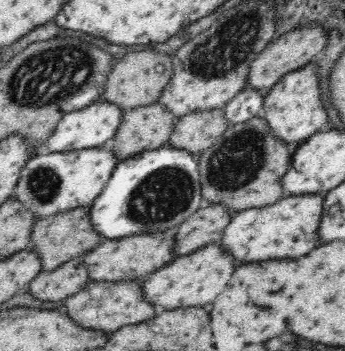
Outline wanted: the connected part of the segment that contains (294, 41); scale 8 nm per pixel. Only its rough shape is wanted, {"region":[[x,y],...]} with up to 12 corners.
{"region":[[303,26],[269,42],[251,62],[247,87],[270,90],[327,45]]}

